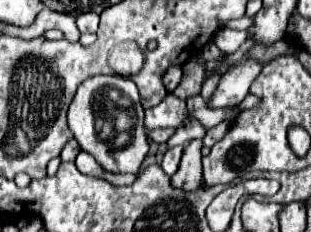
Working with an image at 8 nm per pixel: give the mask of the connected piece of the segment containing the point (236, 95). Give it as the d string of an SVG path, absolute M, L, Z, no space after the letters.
M245 59L233 65L219 81L215 93L207 101L209 109L219 109L219 107L233 107L245 99L249 93L251 83L255 77L261 73L263 63L257 59Z

